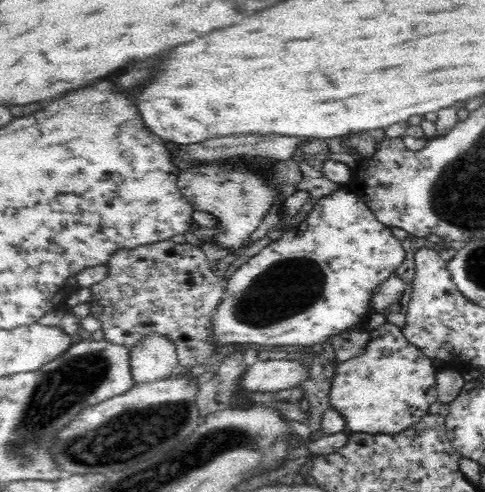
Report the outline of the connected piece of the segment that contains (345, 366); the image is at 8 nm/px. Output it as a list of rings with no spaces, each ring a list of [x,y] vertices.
[[[389,321],[370,331],[368,344],[360,356],[337,363],[331,382],[329,403],[345,418],[353,433],[396,434],[421,422],[428,408],[438,398],[436,368],[414,344],[408,342],[402,329]]]

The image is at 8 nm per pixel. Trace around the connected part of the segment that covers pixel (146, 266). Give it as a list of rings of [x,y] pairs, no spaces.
[[[168,239],[135,247],[116,250],[116,254],[108,259],[105,264],[108,267],[108,276],[102,282],[89,287],[92,295],[87,302],[89,314],[100,321],[105,340],[112,344],[132,348],[148,334],[163,334],[174,342],[180,366],[190,369],[206,364],[216,350],[212,341],[212,318],[216,306],[222,302],[224,296],[224,288],[220,285],[219,277],[212,271],[212,264],[201,248],[190,243],[176,243]]]

